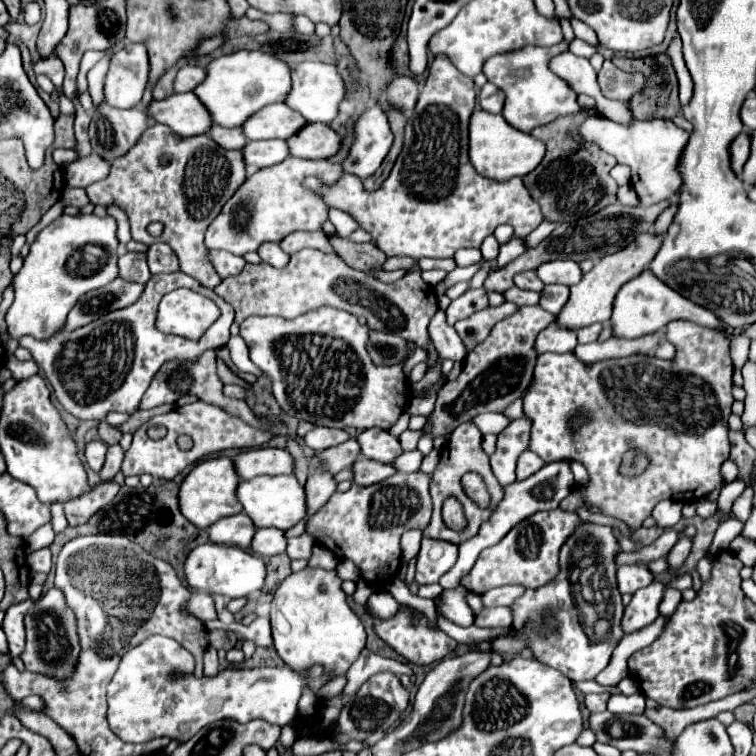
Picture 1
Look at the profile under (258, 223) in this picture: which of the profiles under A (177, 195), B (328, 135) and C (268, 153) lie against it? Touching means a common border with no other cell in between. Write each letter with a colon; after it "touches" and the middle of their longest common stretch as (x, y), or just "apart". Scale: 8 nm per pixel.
A: touches (219, 213)
B: touches (307, 158)
C: touches (280, 162)

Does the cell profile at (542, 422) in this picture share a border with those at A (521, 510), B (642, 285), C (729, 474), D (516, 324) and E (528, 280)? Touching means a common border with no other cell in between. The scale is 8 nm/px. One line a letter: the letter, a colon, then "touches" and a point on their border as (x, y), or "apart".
A: touches (559, 459)
B: touches (698, 325)
C: touches (720, 472)
D: touches (533, 375)
E: apart

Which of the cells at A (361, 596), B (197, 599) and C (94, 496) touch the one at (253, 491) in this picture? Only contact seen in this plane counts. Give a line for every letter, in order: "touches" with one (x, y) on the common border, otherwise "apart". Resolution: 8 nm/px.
A: apart
B: apart
C: apart

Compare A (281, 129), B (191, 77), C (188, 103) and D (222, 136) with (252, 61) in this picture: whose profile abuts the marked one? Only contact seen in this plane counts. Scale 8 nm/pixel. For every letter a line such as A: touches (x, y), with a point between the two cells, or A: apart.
A: touches (261, 109)
B: touches (203, 81)
C: touches (204, 105)
D: touches (226, 126)

